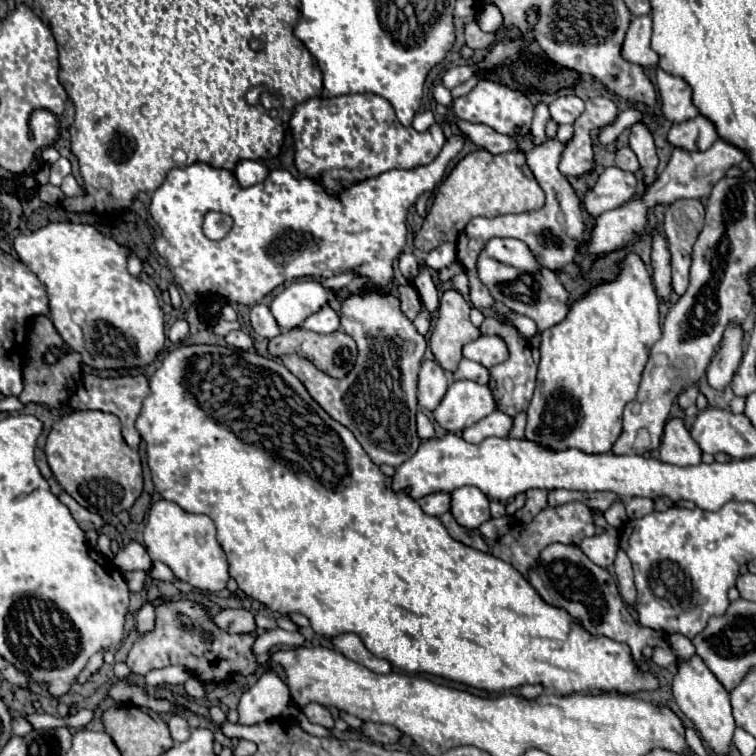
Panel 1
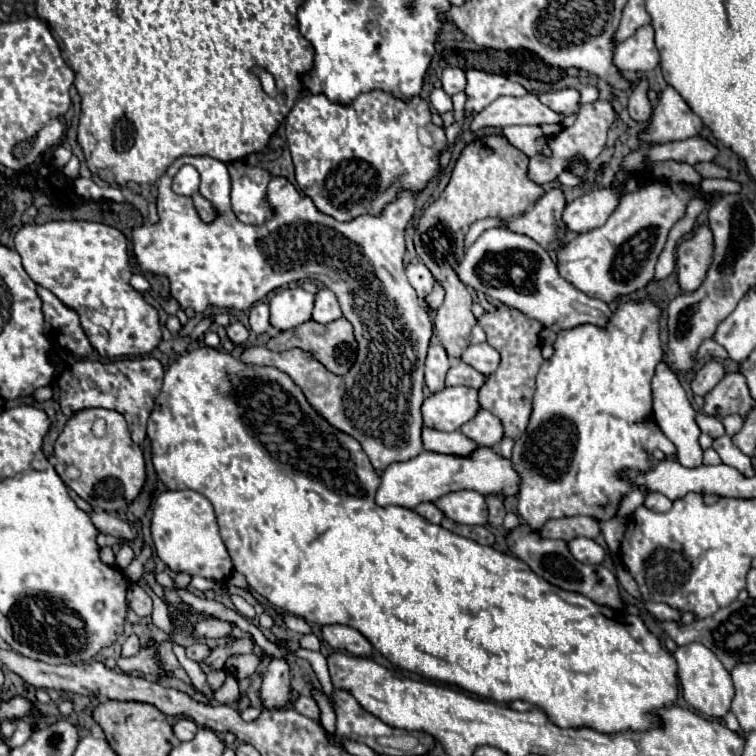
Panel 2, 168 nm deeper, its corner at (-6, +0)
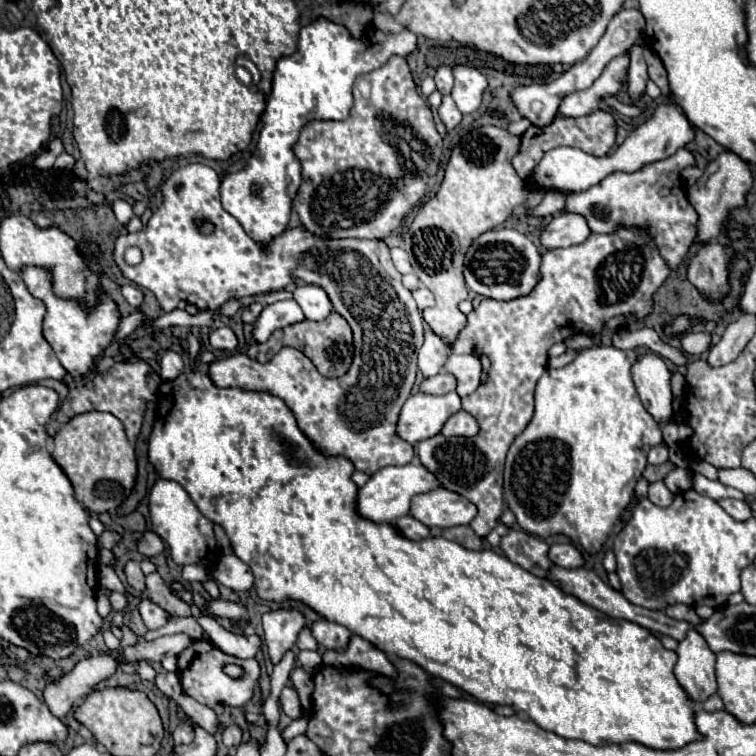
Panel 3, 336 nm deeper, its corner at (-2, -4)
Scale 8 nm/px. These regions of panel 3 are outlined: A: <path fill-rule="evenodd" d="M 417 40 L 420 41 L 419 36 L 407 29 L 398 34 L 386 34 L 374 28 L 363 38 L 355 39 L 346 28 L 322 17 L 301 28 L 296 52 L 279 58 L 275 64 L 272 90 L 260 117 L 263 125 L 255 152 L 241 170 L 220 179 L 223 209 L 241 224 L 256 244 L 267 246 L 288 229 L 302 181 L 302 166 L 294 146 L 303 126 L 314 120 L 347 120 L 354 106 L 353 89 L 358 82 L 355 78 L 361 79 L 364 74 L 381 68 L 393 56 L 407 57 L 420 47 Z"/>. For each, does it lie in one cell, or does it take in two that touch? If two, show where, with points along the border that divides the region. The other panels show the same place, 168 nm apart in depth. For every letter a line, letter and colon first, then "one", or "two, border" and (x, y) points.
A: one

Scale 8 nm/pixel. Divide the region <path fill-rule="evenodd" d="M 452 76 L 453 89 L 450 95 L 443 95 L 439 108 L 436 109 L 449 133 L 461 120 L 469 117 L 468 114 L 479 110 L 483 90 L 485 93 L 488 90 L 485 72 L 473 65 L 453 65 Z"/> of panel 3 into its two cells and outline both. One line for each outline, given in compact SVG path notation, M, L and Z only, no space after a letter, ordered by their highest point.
M453 65L452 76L454 83L450 96L461 115L469 117L468 114L473 114L481 106L483 90L485 93L488 90L488 78L483 70L473 65Z
M443 95L443 99L440 101L439 108L437 108L436 111L449 133L452 133L453 128L455 128L461 120L465 120L466 118L464 115L461 115L461 111L457 109L455 101L450 95Z

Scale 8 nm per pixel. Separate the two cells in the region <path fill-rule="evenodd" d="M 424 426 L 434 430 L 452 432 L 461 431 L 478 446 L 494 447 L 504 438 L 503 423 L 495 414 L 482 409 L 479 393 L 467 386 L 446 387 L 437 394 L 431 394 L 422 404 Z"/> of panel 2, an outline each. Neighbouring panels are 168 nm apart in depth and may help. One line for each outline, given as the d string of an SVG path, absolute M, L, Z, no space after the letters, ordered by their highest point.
M446 387L423 402L424 426L445 432L460 431L463 424L474 420L481 409L479 393L475 388Z
M481 409L474 420L463 424L460 431L478 444L478 446L494 447L504 438L503 423L495 414Z

